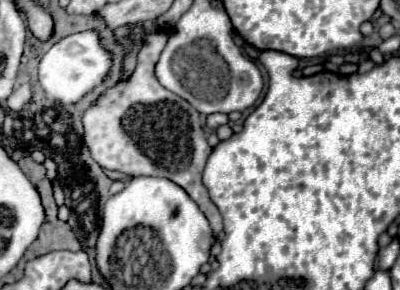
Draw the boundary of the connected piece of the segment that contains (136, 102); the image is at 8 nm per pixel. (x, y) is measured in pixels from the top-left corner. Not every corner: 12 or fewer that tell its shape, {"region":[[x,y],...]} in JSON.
{"region":[[167,29],[141,43],[127,81],[85,109],[83,143],[103,169],[183,187],[219,237],[201,183],[211,147],[199,113],[153,65]]}

